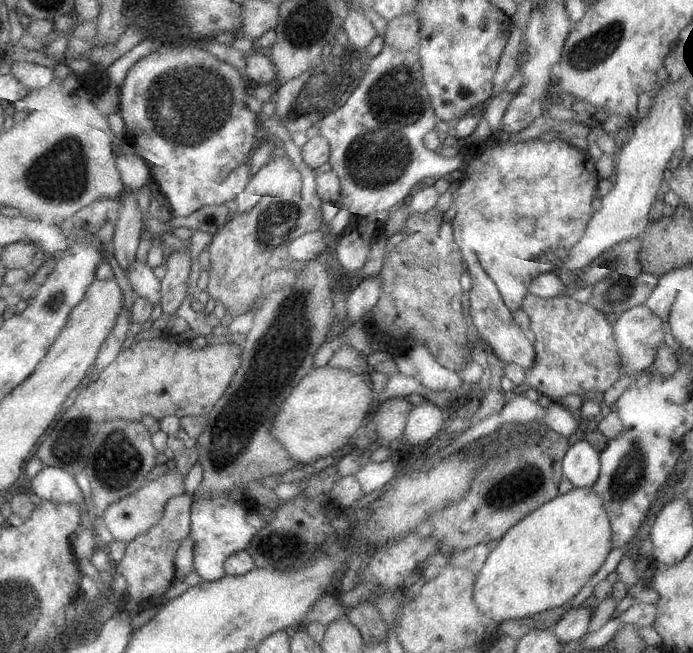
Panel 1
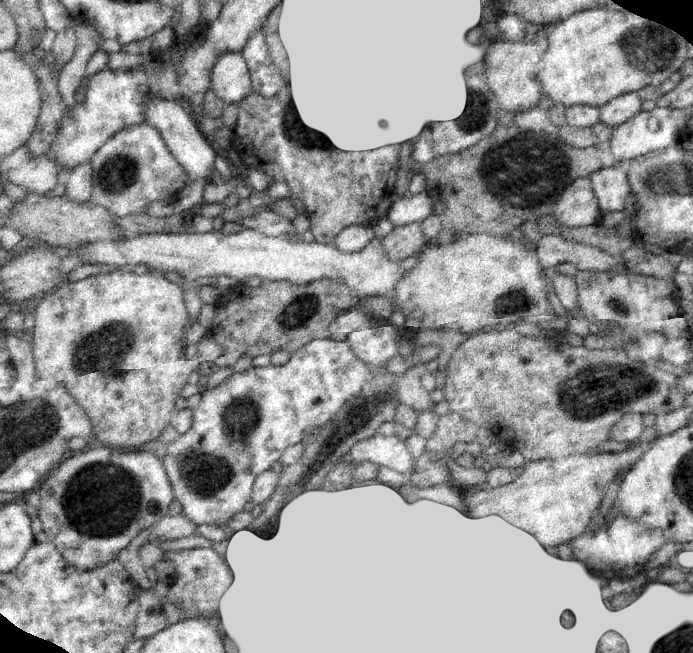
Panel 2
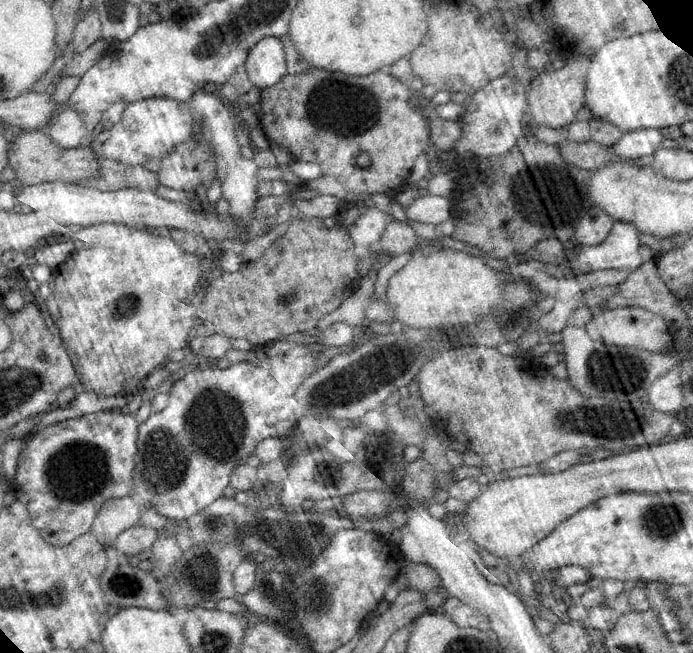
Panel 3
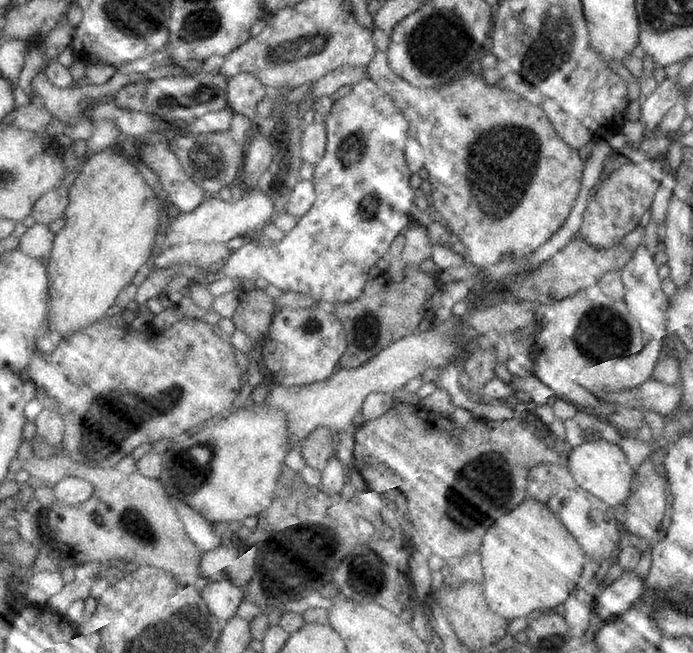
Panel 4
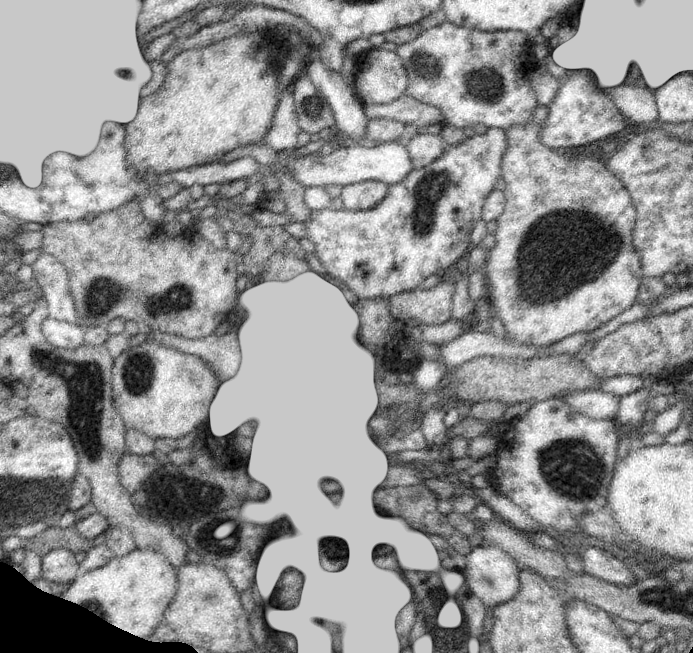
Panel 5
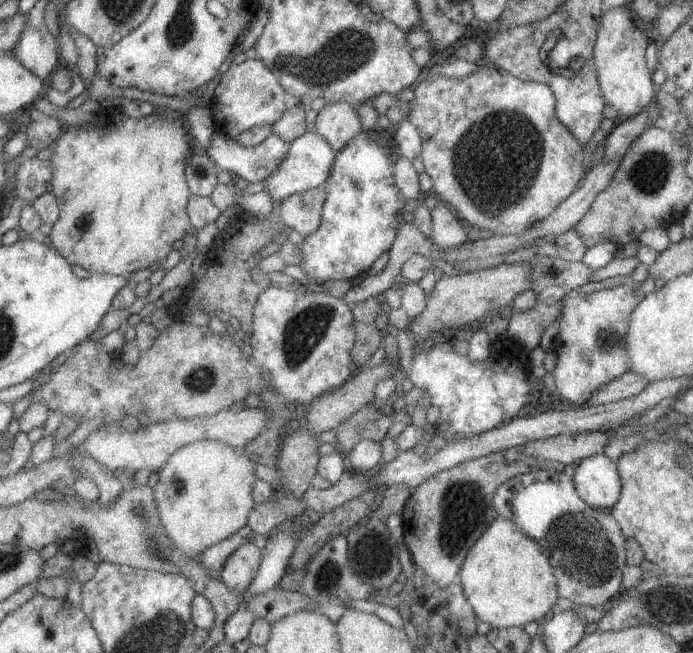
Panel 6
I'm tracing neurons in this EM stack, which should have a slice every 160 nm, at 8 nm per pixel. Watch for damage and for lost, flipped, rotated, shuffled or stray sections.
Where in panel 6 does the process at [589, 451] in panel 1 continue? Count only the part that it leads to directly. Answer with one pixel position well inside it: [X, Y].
[596, 480]

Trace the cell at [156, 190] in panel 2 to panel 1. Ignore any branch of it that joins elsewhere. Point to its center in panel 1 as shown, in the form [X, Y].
[638, 333]

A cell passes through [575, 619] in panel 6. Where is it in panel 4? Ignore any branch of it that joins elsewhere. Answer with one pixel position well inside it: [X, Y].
[614, 598]

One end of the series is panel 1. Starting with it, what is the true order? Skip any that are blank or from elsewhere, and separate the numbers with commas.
1, 3, 2, 4, 5, 6

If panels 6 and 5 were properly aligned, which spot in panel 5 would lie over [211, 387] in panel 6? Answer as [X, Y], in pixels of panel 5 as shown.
[196, 309]

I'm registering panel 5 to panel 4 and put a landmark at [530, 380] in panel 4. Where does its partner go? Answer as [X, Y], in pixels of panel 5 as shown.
[480, 468]

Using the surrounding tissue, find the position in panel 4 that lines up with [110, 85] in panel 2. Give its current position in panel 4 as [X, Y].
[681, 385]

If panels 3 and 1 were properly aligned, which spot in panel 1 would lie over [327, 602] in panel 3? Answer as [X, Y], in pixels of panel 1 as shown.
[177, 120]

